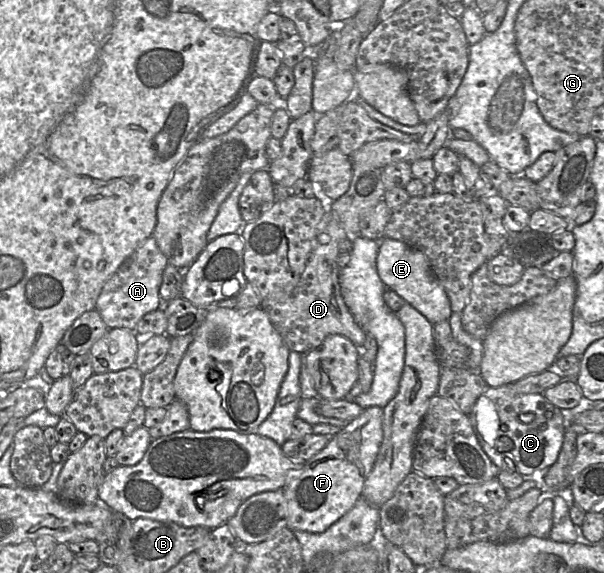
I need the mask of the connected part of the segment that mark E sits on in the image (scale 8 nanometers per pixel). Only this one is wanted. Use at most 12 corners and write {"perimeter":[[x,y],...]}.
{"perimeter":[[379,241],[384,285],[433,325],[452,315],[449,297],[421,251]]}

